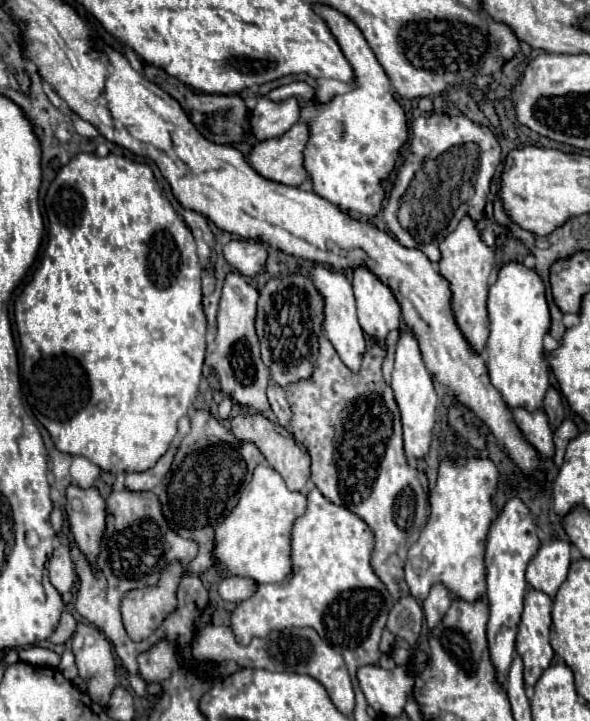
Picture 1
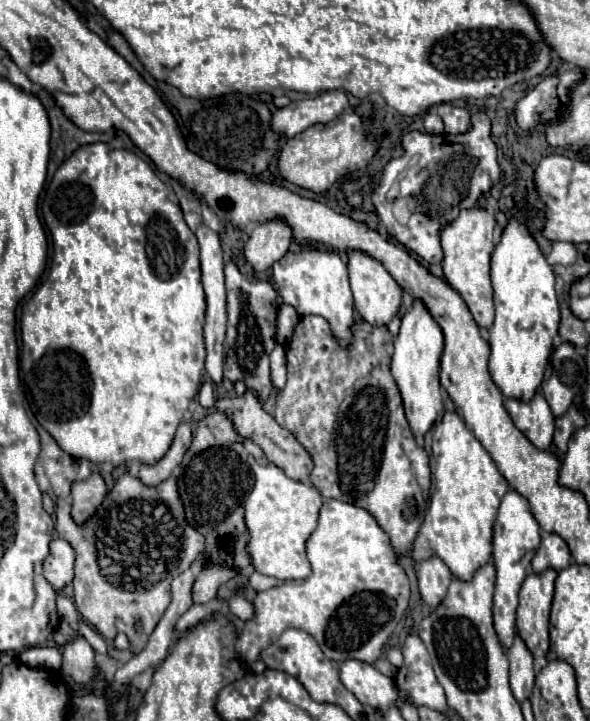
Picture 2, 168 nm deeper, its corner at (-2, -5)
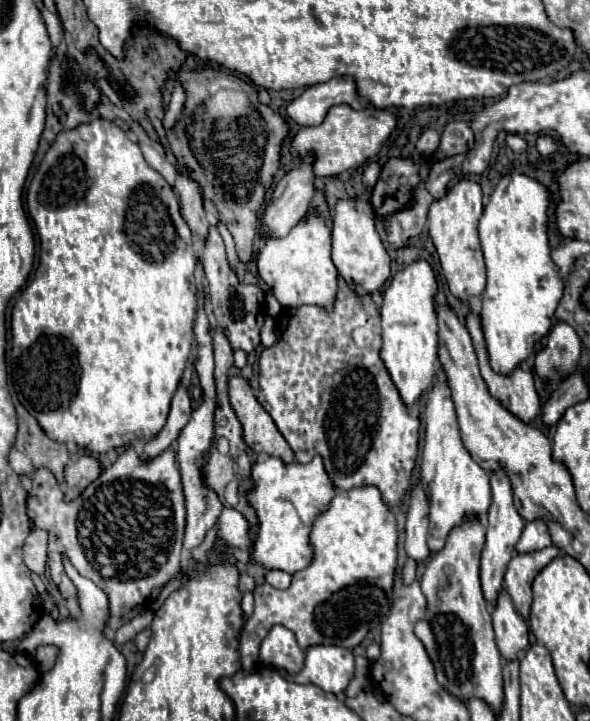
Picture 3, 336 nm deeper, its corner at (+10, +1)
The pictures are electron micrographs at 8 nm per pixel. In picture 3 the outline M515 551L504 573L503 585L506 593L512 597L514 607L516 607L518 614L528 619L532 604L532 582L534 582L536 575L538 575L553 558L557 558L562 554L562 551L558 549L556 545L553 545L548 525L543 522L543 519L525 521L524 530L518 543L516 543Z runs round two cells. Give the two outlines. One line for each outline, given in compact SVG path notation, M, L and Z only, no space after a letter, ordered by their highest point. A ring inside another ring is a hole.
M532 519L532 521L525 521L524 530L516 543L515 551L525 554L551 545L553 542L548 525L543 522L543 519Z
M556 545L526 552L513 553L504 573L504 589L512 597L518 614L528 619L532 604L532 582L545 566L562 551Z

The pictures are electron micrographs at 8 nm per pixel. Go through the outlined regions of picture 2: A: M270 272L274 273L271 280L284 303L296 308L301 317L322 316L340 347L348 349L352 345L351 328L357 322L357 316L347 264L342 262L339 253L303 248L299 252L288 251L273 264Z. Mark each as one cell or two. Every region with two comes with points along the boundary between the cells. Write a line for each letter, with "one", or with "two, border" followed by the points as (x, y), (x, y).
A: one

